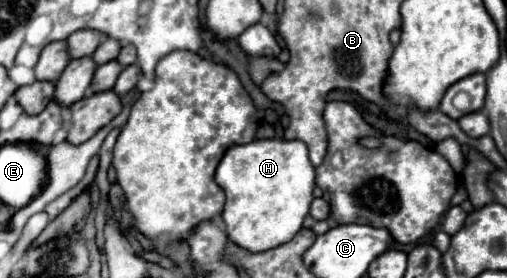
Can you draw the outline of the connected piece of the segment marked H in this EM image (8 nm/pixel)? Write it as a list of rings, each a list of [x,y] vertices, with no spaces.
[[[264,138],[230,146],[218,164],[216,182],[226,192],[222,220],[230,242],[250,252],[264,252],[290,242],[302,228],[314,200],[316,172],[304,142]]]

